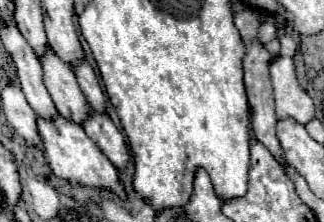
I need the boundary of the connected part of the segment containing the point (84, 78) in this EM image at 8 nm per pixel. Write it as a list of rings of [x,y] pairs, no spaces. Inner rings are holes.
[[[83,62],[83,64],[79,64],[75,68],[75,76],[77,76],[77,82],[79,82],[79,86],[81,86],[81,90],[83,90],[85,98],[87,98],[87,102],[89,102],[89,106],[95,112],[105,112],[105,108],[107,108],[105,94],[103,94],[101,86],[99,86],[99,80],[97,80],[93,68],[87,62]]]

